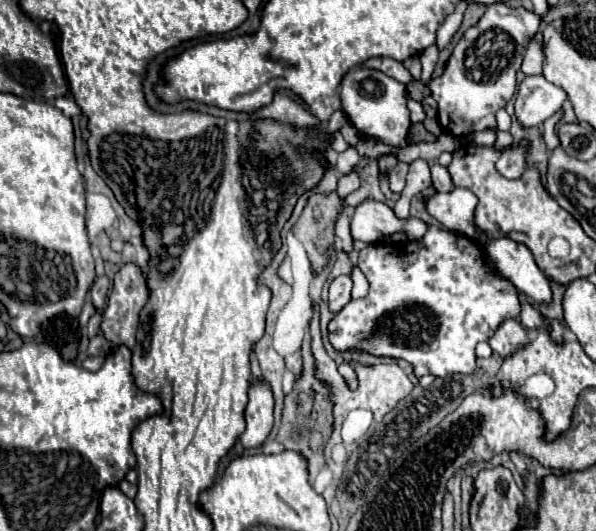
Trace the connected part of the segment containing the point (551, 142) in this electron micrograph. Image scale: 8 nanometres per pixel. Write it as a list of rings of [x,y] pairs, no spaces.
[[[558,112],[556,116],[552,116],[552,118],[548,118],[548,120],[544,122],[544,141],[550,152],[560,145],[559,138],[555,133],[556,122],[560,120],[560,114],[562,114],[562,112]]]

